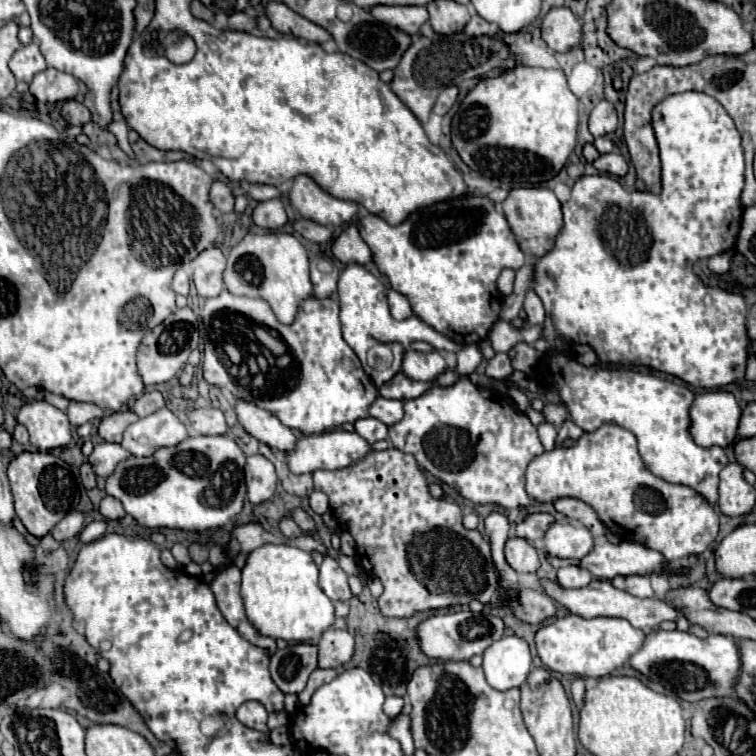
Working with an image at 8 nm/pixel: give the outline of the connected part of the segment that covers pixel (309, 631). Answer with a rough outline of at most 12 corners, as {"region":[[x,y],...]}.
{"region":[[266,543],[242,567],[248,621],[316,643],[334,623],[312,555]]}

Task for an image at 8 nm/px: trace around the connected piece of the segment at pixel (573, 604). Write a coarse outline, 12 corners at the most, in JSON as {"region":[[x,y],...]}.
{"region":[[542,579],[552,599],[590,617],[622,617],[642,631],[682,615],[666,599],[640,599],[596,581],[562,589]]}

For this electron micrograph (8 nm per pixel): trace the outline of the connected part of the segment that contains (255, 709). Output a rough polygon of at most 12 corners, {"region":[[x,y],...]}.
{"region":[[246,701],[236,711],[250,729],[266,729],[268,711],[258,701]]}

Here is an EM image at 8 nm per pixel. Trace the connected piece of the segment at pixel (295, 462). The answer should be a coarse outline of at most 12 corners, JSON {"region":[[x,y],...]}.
{"region":[[358,433],[298,439],[294,473],[342,469],[372,451]]}

